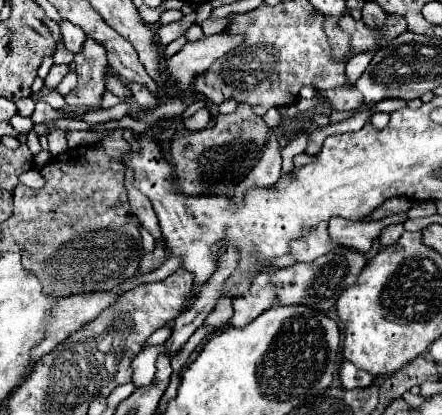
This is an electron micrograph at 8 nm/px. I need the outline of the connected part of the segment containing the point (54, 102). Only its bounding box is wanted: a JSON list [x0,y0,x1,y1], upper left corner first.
[32,89,66,109]

